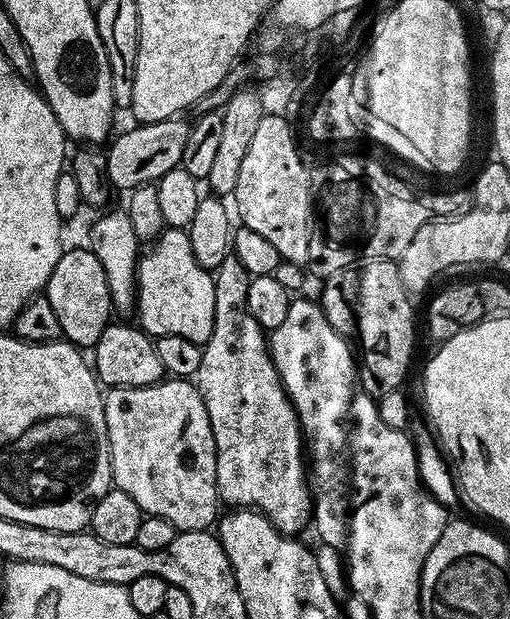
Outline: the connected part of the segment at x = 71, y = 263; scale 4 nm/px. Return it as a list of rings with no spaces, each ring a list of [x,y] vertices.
[[[86,246],[64,250],[57,269],[49,277],[45,294],[49,305],[53,305],[63,339],[80,349],[94,348],[97,337],[105,333],[113,319],[109,281],[105,281],[105,269],[101,269],[101,261],[97,261],[95,254]]]

